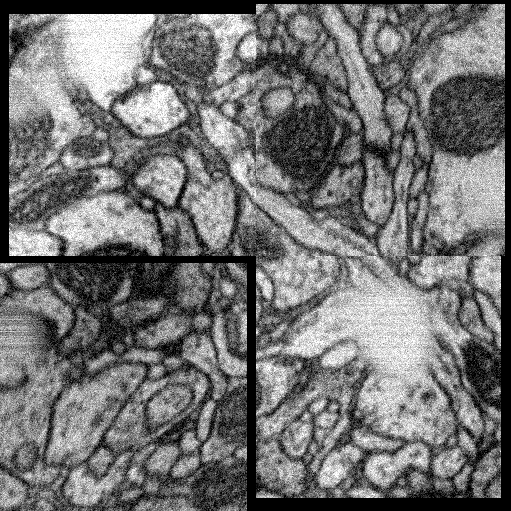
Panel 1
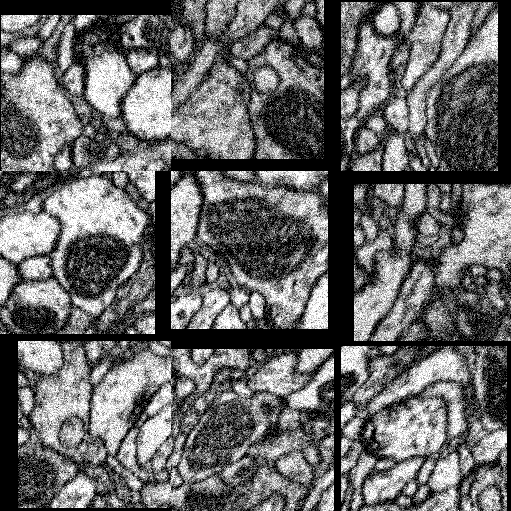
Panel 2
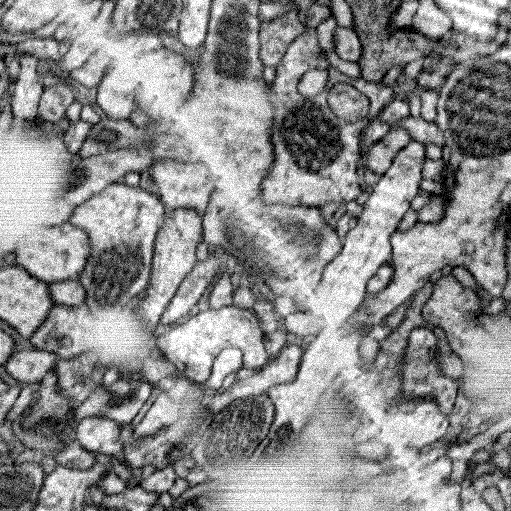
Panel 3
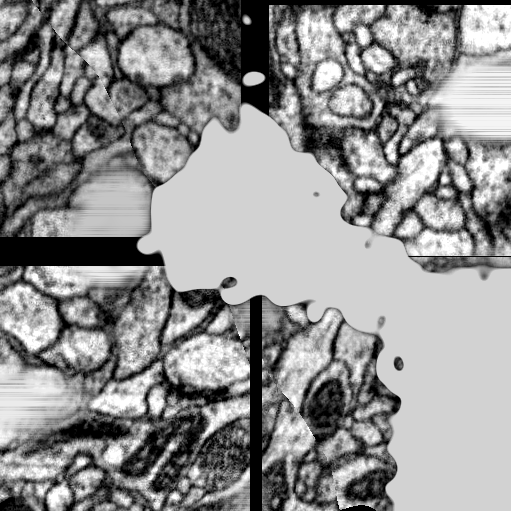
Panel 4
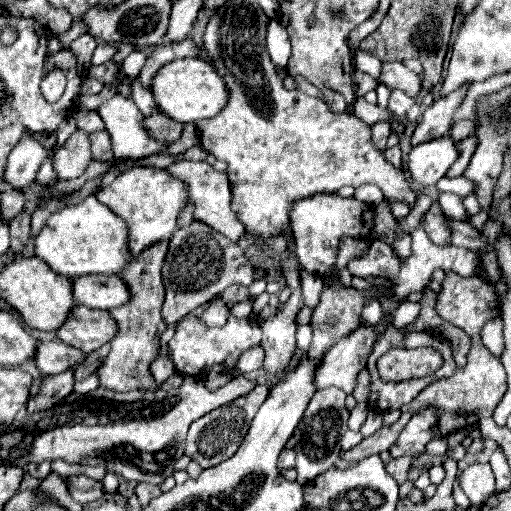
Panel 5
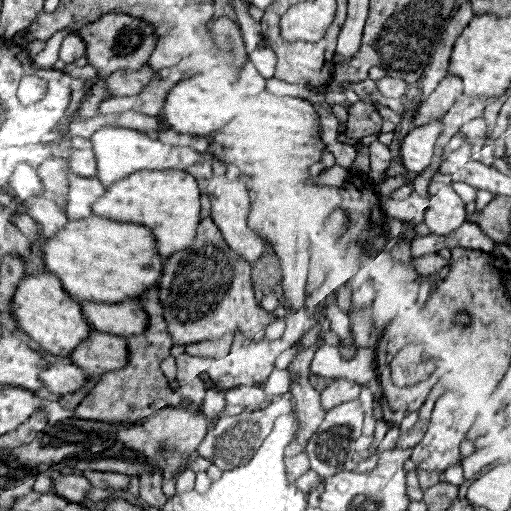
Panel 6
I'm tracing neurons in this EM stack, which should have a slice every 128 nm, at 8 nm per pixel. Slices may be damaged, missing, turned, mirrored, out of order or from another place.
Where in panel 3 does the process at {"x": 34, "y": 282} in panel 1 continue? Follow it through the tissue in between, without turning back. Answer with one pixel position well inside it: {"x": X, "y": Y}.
{"x": 65, "y": 293}

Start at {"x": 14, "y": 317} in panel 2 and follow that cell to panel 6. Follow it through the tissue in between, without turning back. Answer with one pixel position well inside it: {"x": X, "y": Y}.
{"x": 101, "y": 354}

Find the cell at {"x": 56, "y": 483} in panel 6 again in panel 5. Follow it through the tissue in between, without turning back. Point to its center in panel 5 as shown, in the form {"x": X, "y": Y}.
{"x": 83, "y": 490}

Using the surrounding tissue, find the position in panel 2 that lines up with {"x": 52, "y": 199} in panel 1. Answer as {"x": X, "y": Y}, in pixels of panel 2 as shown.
{"x": 39, "y": 179}

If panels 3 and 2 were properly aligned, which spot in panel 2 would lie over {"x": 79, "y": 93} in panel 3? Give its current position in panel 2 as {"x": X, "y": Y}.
{"x": 75, "y": 103}

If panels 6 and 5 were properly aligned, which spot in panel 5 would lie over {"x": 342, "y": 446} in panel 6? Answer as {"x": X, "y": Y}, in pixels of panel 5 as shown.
{"x": 324, "y": 441}

